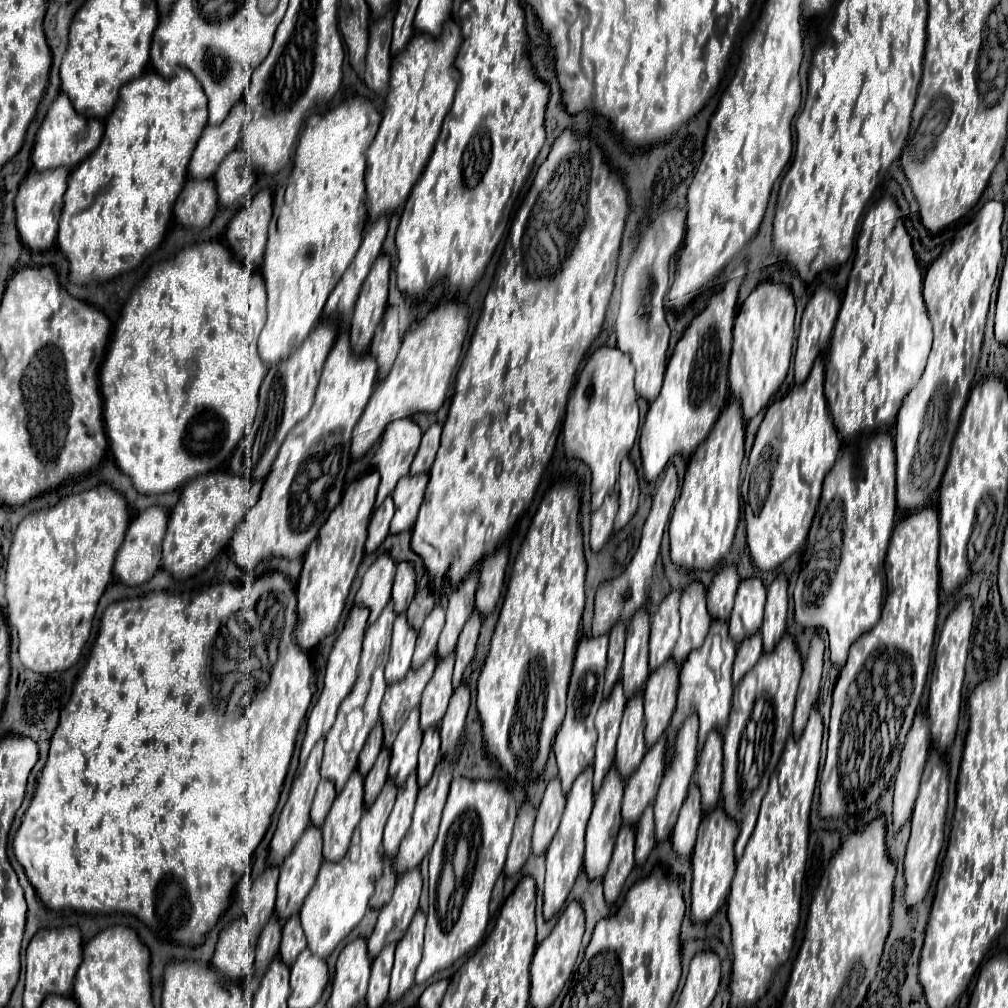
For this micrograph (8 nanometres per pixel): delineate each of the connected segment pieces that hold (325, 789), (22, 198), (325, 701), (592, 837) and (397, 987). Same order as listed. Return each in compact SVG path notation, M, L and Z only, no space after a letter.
M321 781L319 787L317 787L317 793L315 793L315 799L313 799L313 807L311 807L311 823L315 827L321 827L329 809L331 809L331 803L335 799L337 791L335 791L335 785L333 781Z
M67 167L57 169L45 169L41 173L29 173L25 181L19 185L17 197L15 197L15 211L17 211L17 229L21 235L21 241L35 251L43 251L55 243L57 237L57 223L63 209L63 193L69 179Z
M353 605L353 609L349 611L349 617L345 621L345 627L341 631L341 635L337 637L331 655L327 659L327 669L325 669L325 685L323 691L313 707L313 711L309 713L307 719L307 733L303 739L303 747L301 747L301 755L299 755L299 765L305 765L305 759L309 755L309 751L313 749L313 745L323 739L327 735L327 731L331 729L337 709L341 705L341 701L351 693L355 681L357 681L357 665L359 665L359 657L361 657L361 643L363 643L363 633L367 627L367 617L369 617L369 609L361 607L361 605Z
M613 765L609 769L609 773L605 775L605 781L601 785L601 789L595 795L595 805L593 805L593 813L587 825L587 847L585 847L585 873L589 879L601 879L607 865L609 865L609 857L613 853L613 845L615 845L615 831L621 825L621 797L623 797L623 779L617 771L617 767Z
M417 911L409 929L405 931L405 935L397 943L389 999L387 999L389 1003L395 1003L413 985L413 975L415 975L415 969L421 961L423 931L425 931L425 913Z

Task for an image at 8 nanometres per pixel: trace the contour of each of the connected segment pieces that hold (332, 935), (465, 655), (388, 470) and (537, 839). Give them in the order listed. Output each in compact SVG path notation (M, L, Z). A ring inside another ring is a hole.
M387 779L377 801L365 811L363 819L359 821L347 855L337 863L325 861L321 865L317 881L299 911L301 925L303 925L303 931L309 941L309 949L317 957L327 959L329 953L353 931L353 927L363 919L363 915L367 911L367 901L373 895L373 881L381 875L383 857L377 855L377 851L381 847L383 827L385 827L387 817L393 809L393 803L395 803L395 793L397 793L395 783L391 779Z
M475 611L467 619L467 623L465 623L461 635L459 635L459 641L457 641L457 649L455 649L457 661L455 661L455 671L453 671L453 687L457 687L463 681L465 667L471 663L473 653L475 653L479 631L481 631L481 613Z
M399 419L399 421L393 421L393 423L387 425L387 429L385 429L385 433L381 437L379 449L375 453L375 465L373 465L381 475L381 485L379 485L379 491L377 491L375 507L379 507L381 501L393 491L397 481L409 473L409 465L411 465L411 461L415 457L419 441L421 441L421 429L413 419Z
M555 777L547 783L541 805L537 809L537 819L535 819L535 829L533 829L533 853L535 855L547 851L547 847L559 827L563 807L565 807L565 795L561 793L559 779Z

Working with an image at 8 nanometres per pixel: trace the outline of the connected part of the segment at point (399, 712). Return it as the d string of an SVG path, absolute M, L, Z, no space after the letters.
M437 655L429 657L417 671L409 669L409 673L401 681L385 689L385 697L381 703L381 723L385 729L385 747L393 745L407 715L411 713L413 707L419 705L421 693L425 685L429 683L435 671L435 665L437 665Z

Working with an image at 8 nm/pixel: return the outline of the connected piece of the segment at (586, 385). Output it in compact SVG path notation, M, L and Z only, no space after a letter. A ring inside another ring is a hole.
M611 347L597 349L581 369L567 403L563 447L569 457L581 459L591 469L591 509L615 491L621 459L631 451L639 429L637 395L633 389L633 365L625 353Z

